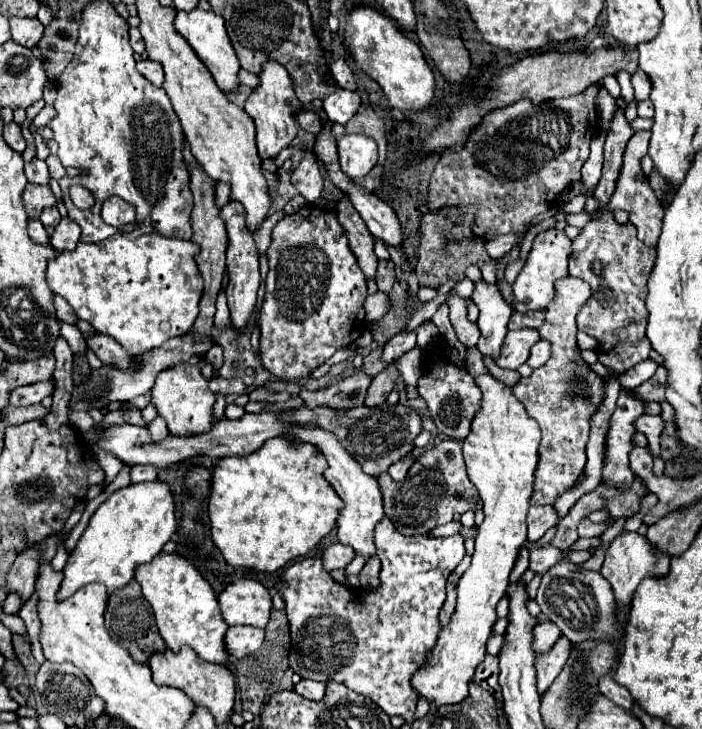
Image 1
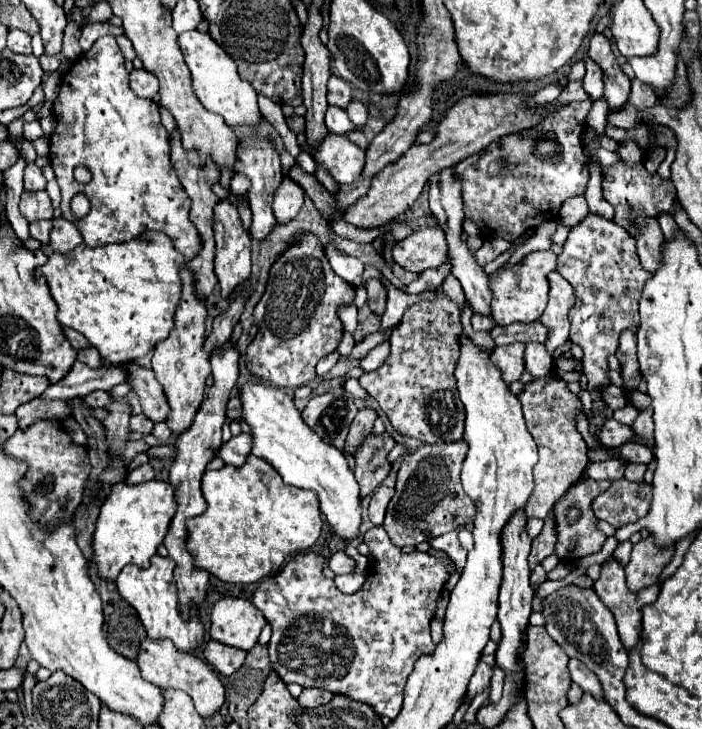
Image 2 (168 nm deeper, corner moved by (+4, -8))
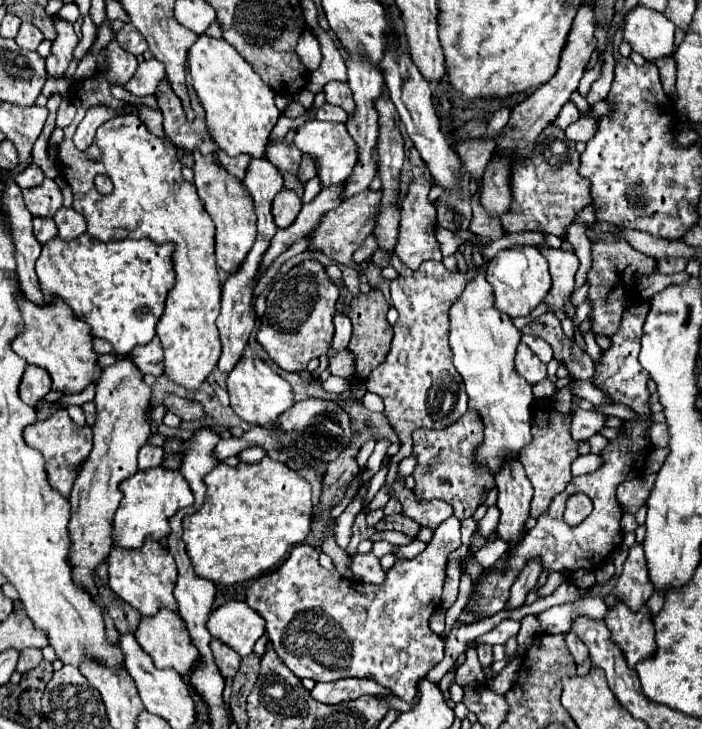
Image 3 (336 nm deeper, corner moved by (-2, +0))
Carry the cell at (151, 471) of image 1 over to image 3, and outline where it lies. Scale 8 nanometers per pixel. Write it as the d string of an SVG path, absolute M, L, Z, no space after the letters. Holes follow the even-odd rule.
M142 445L140 453L138 453L138 469L140 471L146 471L146 469L152 469L152 467L158 467L164 459L164 451L162 447L156 447L156 445Z

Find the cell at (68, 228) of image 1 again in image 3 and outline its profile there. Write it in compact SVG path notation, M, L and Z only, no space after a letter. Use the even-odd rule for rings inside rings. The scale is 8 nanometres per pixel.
M66 207L58 209L54 221L58 225L58 237L64 241L72 241L86 231L86 219L74 209L66 209Z

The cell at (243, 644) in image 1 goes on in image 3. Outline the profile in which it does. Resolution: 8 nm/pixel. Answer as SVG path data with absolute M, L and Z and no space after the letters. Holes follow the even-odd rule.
M212 639L210 641L210 647L212 647L212 653L214 653L214 659L216 659L216 665L218 665L218 669L220 669L220 673L222 673L222 677L234 677L234 673L238 671L238 667L240 667L240 655L238 653L234 653L228 645L224 645L222 641L218 641L218 639Z

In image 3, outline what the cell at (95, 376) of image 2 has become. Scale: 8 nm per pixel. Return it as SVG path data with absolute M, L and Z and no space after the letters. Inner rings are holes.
M154 337L148 345L144 347L136 347L130 355L128 355L136 367L142 373L150 373L154 377L160 377L164 373L164 361L162 361L162 343L158 341L158 337Z

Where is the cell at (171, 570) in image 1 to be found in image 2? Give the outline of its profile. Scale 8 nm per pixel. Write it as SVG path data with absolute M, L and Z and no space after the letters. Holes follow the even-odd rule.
M154 555L148 569L126 565L116 579L116 587L118 587L118 593L138 611L138 617L142 619L142 625L150 639L154 641L170 639L180 651L192 653L204 643L204 623L200 621L198 609L194 605L190 611L190 619L186 621L182 617L180 603L178 603L178 589L176 589L172 571L174 571L174 561L170 557Z

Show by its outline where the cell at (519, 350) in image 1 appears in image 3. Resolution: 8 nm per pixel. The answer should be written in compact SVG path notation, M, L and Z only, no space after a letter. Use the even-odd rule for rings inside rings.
M520 343L516 349L514 367L516 367L516 373L524 377L530 385L536 385L538 381L546 379L546 365L538 361L538 357L534 357L534 353L530 353L530 347L524 343Z

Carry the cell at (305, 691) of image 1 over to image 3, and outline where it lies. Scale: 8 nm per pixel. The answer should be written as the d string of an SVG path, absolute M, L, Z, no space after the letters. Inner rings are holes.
M340 679L332 683L316 683L316 687L312 689L312 697L316 701L330 703L330 705L352 701L364 695L380 697L380 695L390 695L390 691L370 679Z

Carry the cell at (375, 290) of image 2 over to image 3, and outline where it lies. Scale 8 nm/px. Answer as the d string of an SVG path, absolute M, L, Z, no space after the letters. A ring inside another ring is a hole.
M372 289L366 295L360 293L358 297L352 297L352 301L350 301L348 309L346 309L346 315L350 317L352 327L354 327L352 339L348 343L348 351L354 353L354 359L356 359L354 361L354 365L356 365L354 379L368 379L368 375L386 359L386 355L390 351L392 327L386 321L388 309L390 309L390 305L388 305L388 301L384 299L384 295L378 289Z

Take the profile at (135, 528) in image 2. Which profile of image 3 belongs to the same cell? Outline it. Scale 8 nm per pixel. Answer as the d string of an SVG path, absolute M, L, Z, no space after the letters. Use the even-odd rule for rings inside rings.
M156 467L148 471L138 471L136 475L124 479L120 483L120 489L124 493L124 499L120 501L120 507L114 515L114 543L122 545L126 549L140 549L144 545L144 539L152 535L156 541L162 537L168 537L170 533L170 517L182 509L190 507L194 501L194 495L190 493L190 487L186 485L186 479L182 473Z

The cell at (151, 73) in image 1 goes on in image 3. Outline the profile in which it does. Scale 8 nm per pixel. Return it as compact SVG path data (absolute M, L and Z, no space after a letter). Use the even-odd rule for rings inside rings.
M156 59L152 61L144 61L138 65L134 77L124 85L124 89L136 97L146 97L152 95L160 83L160 79L164 77L164 65Z

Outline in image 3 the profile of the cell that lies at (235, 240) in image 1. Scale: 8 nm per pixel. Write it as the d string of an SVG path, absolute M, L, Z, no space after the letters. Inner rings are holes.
M196 149L192 153L194 157L194 185L198 189L198 195L204 203L206 213L212 217L214 225L216 225L216 265L226 271L226 273L234 273L246 253L250 251L250 245L254 245L254 237L256 237L256 217L254 217L254 207L252 207L252 197L250 193L246 193L246 187L242 185L242 181L234 175L230 175L218 161L218 157L214 153L208 153L206 157L200 155L200 151Z

